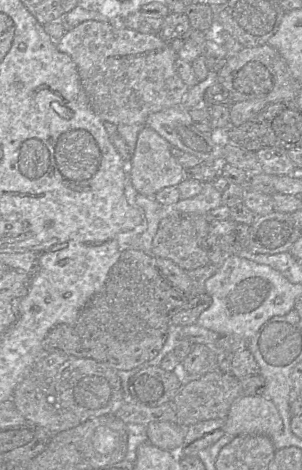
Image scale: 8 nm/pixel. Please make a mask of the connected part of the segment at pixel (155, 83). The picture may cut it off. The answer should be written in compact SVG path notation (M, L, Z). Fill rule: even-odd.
M122 19L108 23L84 21L74 28L69 28L60 40L56 40L56 46L75 62L89 103L103 122L145 126L151 114L181 105L188 92L189 87L182 81L175 68L177 52L169 43L163 41L159 35L143 34L123 26Z

